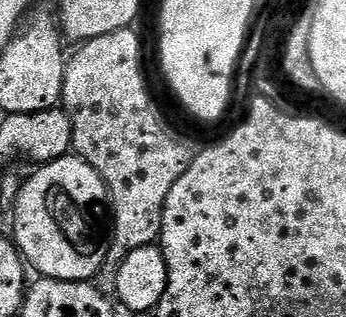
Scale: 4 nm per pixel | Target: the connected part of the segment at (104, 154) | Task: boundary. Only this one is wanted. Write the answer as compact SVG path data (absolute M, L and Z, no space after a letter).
M128 27L85 41L79 47L82 49L69 57L62 91L61 107L72 122L73 155L88 162L88 166L92 166L92 170L96 170L106 183L108 208L112 213L112 235L106 261L96 277L96 286L105 294L116 293L116 278L124 258L128 258L132 250L154 244L161 237L164 202L168 202L172 186L176 186L196 155L196 148L184 137L177 136L173 126L162 117L142 73L142 40L134 31L133 27Z

